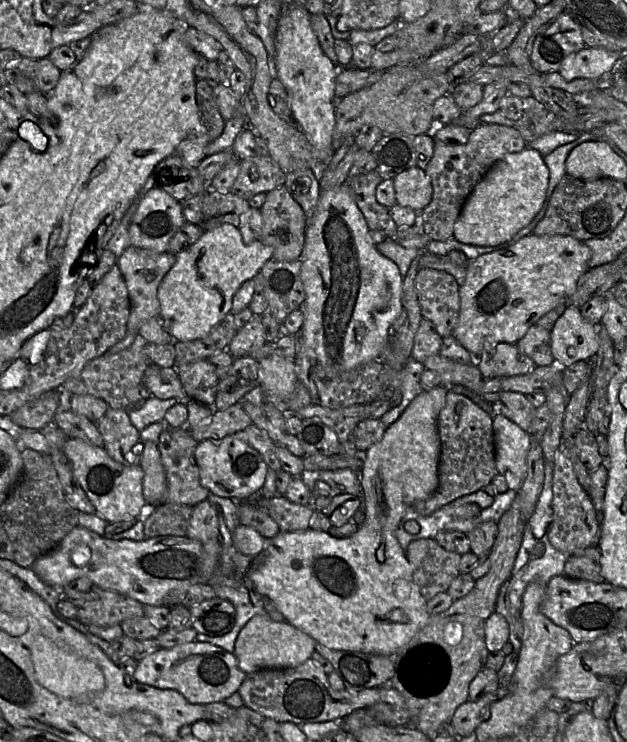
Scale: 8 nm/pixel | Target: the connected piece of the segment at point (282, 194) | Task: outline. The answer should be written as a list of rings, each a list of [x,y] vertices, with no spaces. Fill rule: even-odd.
[[[283,185],[268,193],[260,208],[263,217],[263,229],[260,241],[273,248],[272,258],[277,261],[295,261],[300,259],[305,242],[307,219],[302,207],[294,200]]]

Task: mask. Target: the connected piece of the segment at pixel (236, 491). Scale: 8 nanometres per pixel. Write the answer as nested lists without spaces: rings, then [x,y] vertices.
[[[236,434],[219,440],[207,439],[199,442],[195,450],[195,460],[201,485],[211,494],[228,499],[246,499],[260,492],[268,472],[268,466],[261,454]]]

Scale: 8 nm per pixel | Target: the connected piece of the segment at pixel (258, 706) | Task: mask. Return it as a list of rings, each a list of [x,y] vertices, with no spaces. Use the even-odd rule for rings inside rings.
[[[310,657],[295,667],[265,668],[247,674],[238,688],[244,705],[251,710],[274,719],[278,723],[295,724],[343,720],[353,711],[368,708],[380,698],[380,688],[360,691],[334,690],[326,674]]]

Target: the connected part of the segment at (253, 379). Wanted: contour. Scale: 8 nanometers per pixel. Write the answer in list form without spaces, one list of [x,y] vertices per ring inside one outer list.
[[[252,357],[234,359],[226,376],[219,380],[214,410],[223,411],[239,403],[247,392],[258,386],[258,361]]]

